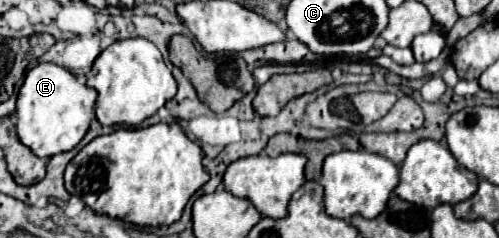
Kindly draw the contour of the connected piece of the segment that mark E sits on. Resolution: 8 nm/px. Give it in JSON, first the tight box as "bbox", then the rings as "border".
{"bbox":[17,62,97,158],"border":[[[51,62],[37,64],[27,72],[17,94],[17,136],[39,158],[73,150],[95,118],[95,100],[97,90],[81,84],[67,68]]]}

